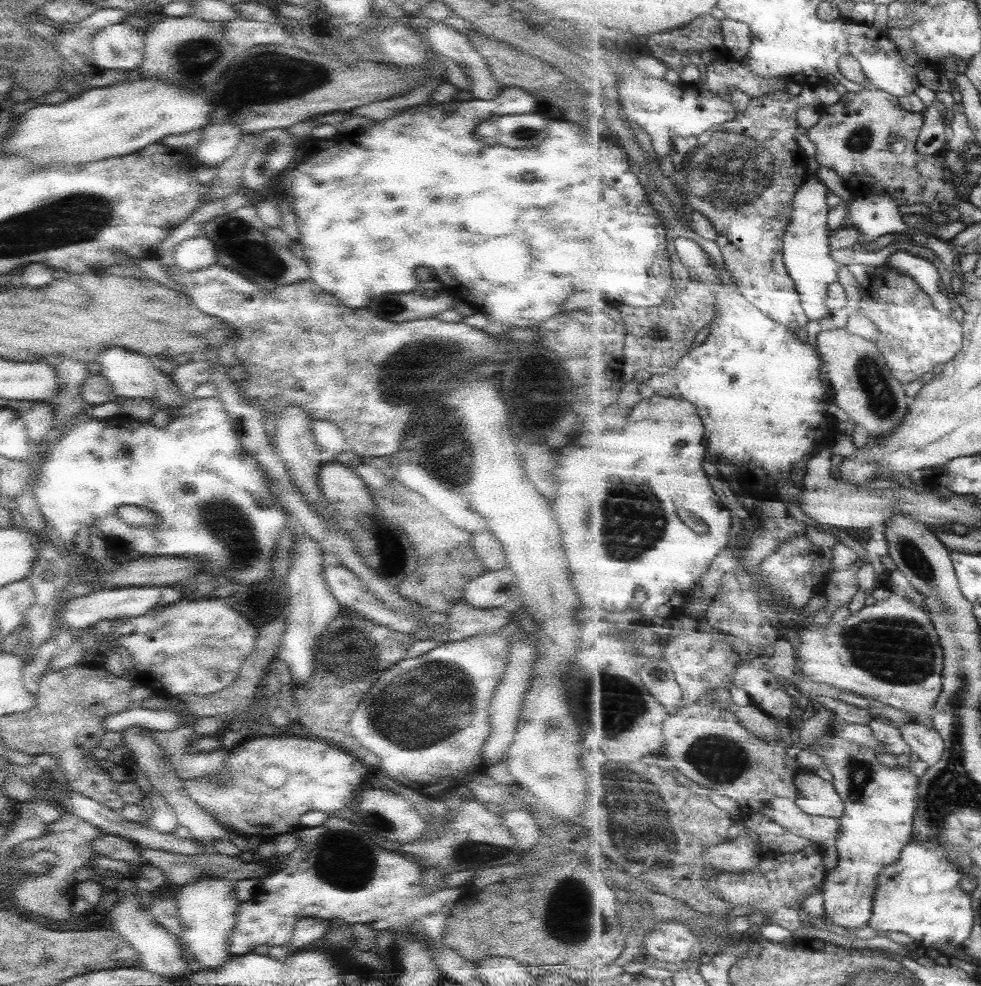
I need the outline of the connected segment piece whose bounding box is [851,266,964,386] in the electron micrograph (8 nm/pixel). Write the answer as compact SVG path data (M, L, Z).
M887 266L875 268L868 285L859 288L860 301L851 312L865 315L879 331L877 349L881 350L893 377L902 386L911 384L923 374L937 373L942 366L956 359L964 347L964 325L951 315L941 314L931 298L915 280Z

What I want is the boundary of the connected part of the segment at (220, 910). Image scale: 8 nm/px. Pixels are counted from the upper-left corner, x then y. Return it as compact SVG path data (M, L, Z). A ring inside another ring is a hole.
M205 876L185 884L174 896L182 931L180 940L186 945L184 952L201 970L221 968L229 958L229 941L237 920L238 904L233 884L213 876Z

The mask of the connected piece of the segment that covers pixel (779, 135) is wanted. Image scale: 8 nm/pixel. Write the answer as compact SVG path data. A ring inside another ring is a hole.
M821 84L811 89L802 89L799 95L791 95L785 90L761 98L751 98L748 107L738 110L736 118L723 126L697 137L677 136L673 140L675 147L670 153L675 168L672 181L681 194L687 194L687 202L693 210L708 216L718 230L716 244L723 254L726 269L734 276L738 292L761 309L761 312L793 332L797 326L807 326L810 320L784 261L784 236L792 222L794 200L800 186L810 175L807 169L808 156L797 144L797 128L800 127L797 109L800 106L822 109L839 102L842 97L837 90Z

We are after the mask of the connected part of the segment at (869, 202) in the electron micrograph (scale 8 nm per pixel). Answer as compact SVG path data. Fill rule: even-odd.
M890 194L855 198L848 208L850 219L847 223L852 224L847 225L859 229L866 243L883 234L894 234L899 237L899 232L905 232L909 227L903 222L899 205Z

